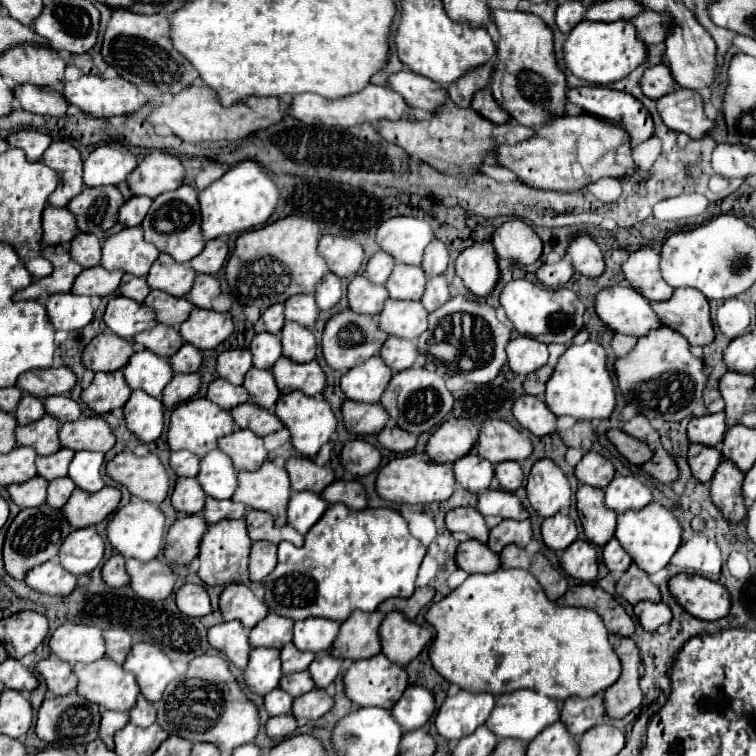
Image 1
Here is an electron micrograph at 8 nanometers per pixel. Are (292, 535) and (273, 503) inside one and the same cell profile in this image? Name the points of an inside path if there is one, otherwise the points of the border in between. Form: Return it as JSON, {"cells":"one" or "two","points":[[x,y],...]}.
{"cells":"two","points":[[247,510],[259,509],[260,511],[271,513],[271,516],[274,516],[275,524],[278,527],[283,527],[287,524]]}

